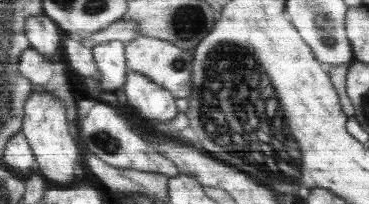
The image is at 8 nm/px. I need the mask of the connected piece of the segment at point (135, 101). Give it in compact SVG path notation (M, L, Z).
M127 71L123 84L127 104L139 118L148 123L167 123L179 111L175 96L151 78L136 71Z

